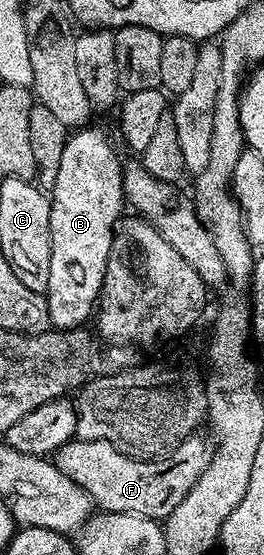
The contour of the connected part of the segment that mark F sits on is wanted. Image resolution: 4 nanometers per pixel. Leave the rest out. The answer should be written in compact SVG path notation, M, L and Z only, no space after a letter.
M198 433L190 435L179 445L176 452L178 463L172 463L174 461L169 458L140 459L119 451L106 439L82 440L77 437L53 452L52 462L60 469L60 473L64 473L64 477L83 487L90 494L91 500L97 506L98 503L102 506L99 508L103 512L136 513L140 517L162 521L174 512L174 503L188 497L192 485L196 485L210 464L211 444L206 444L200 436Z

